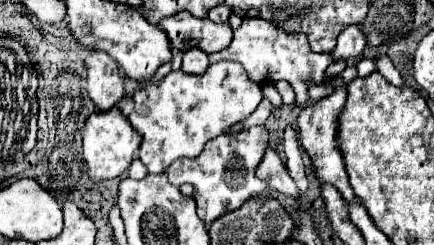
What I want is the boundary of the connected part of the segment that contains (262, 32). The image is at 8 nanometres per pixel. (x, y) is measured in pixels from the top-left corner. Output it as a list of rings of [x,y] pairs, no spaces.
[[[245,17],[241,27],[233,31],[233,41],[229,47],[211,53],[211,61],[237,61],[243,65],[251,81],[257,83],[275,83],[275,81],[289,81],[295,91],[295,105],[301,107],[309,101],[309,87],[321,85],[325,81],[327,65],[333,61],[331,53],[313,53],[309,49],[307,37],[299,33],[287,33],[275,25],[275,21],[259,19],[259,17]]]

